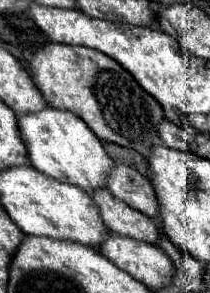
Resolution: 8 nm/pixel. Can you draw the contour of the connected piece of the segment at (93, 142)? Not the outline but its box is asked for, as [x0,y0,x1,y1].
[17,107,113,191]

